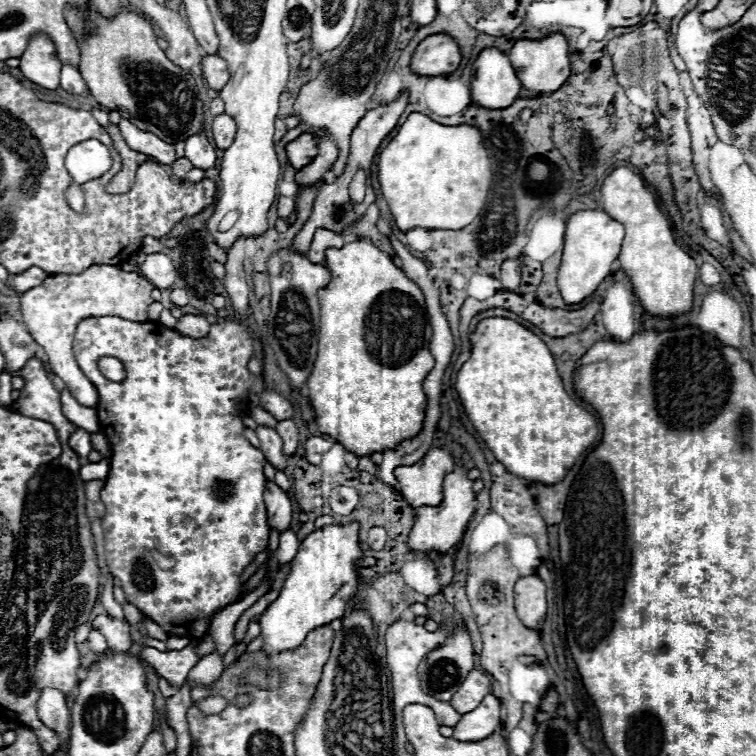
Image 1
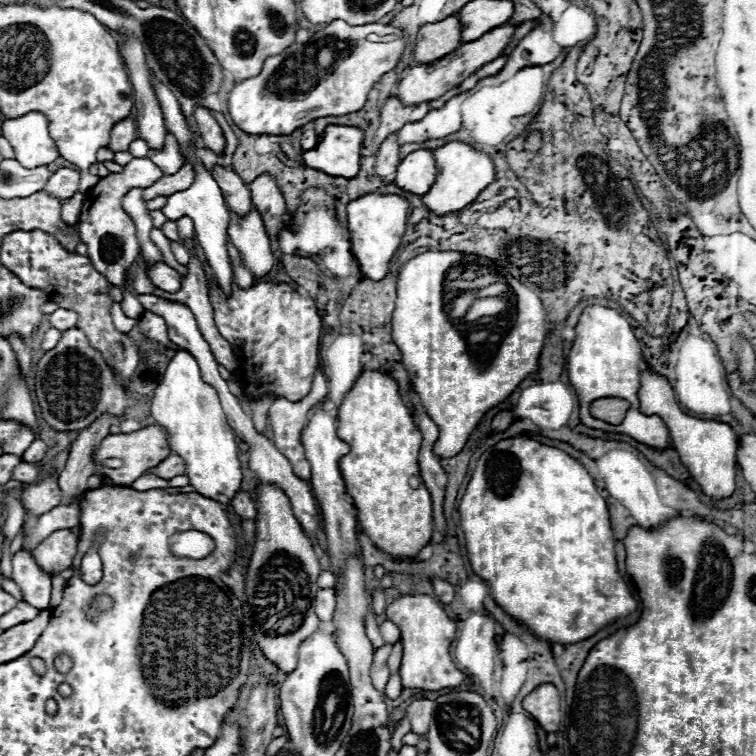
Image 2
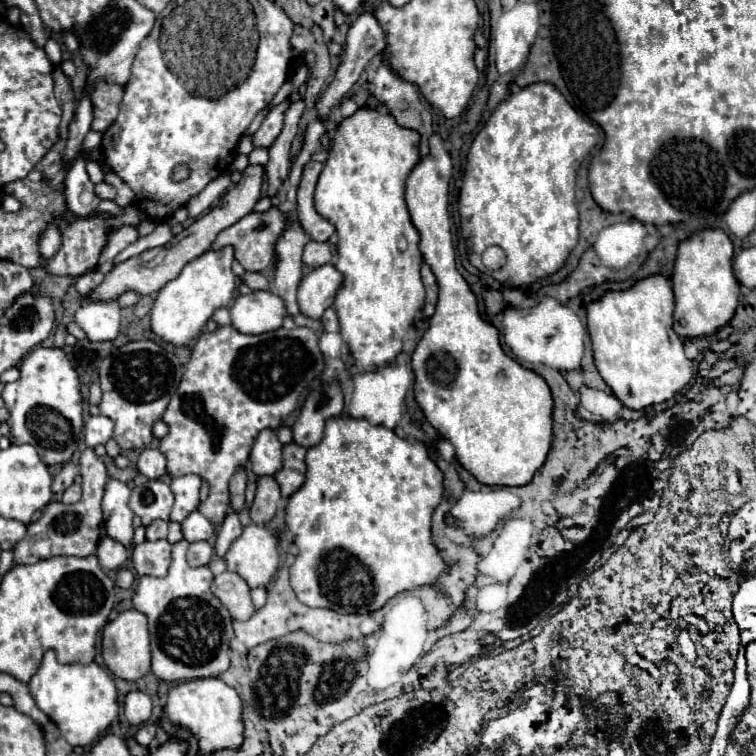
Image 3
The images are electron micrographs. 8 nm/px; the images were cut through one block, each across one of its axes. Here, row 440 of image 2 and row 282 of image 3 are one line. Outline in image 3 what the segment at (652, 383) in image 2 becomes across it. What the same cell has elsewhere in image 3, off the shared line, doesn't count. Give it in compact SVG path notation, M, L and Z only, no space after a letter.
M702 230L680 242L670 280L676 296L674 330L678 336L712 336L732 320L738 306L740 284L732 274L732 242L722 230Z

